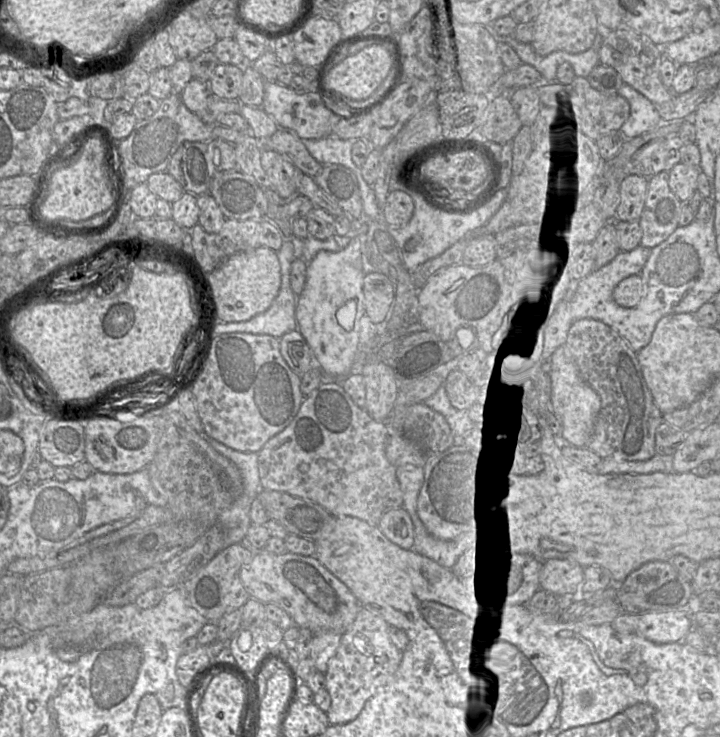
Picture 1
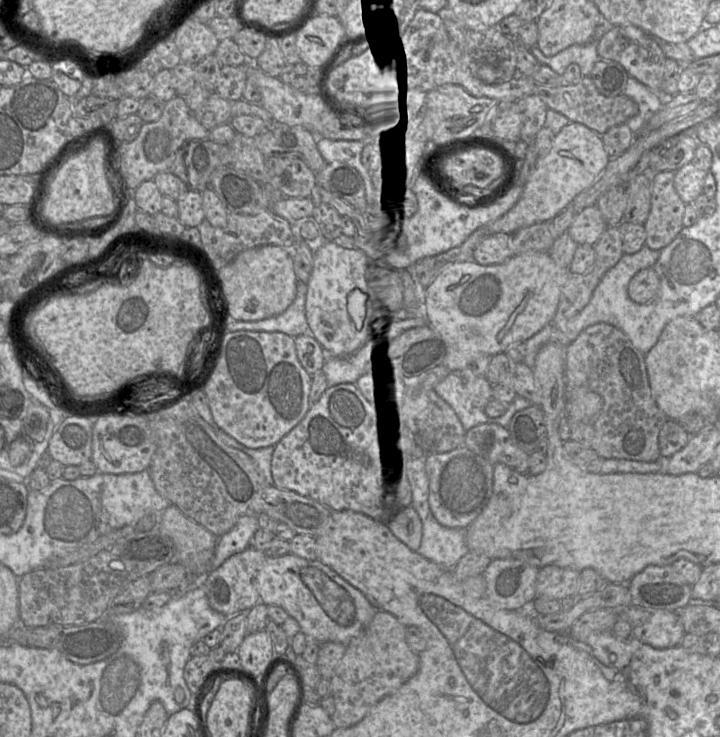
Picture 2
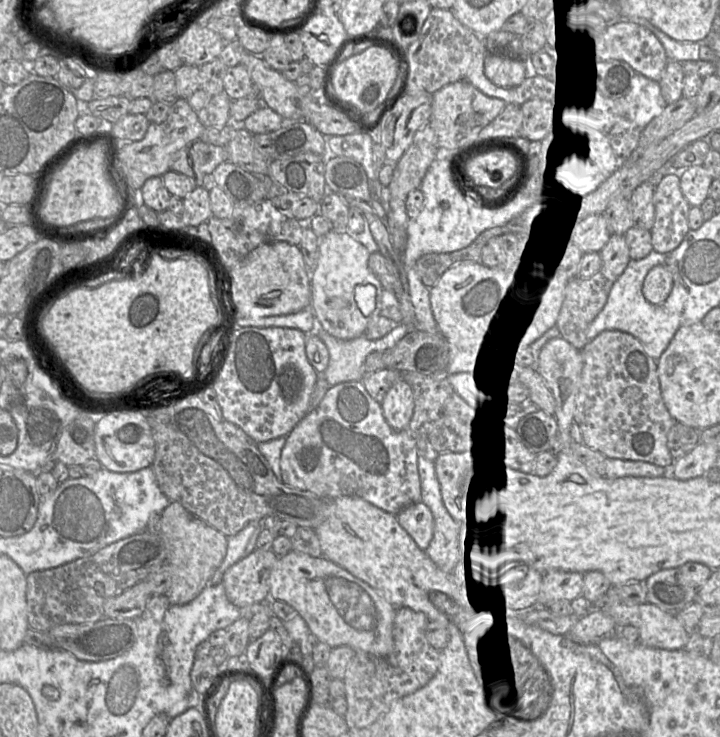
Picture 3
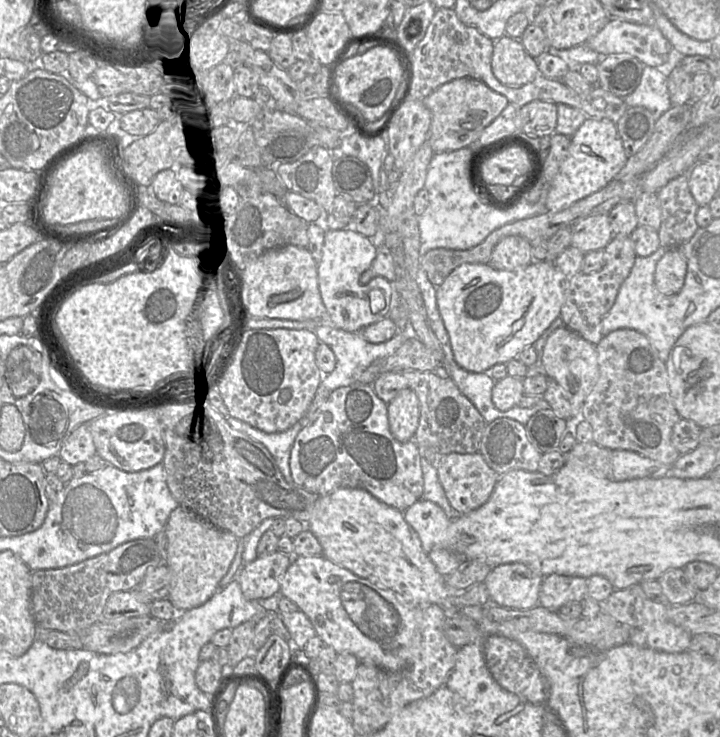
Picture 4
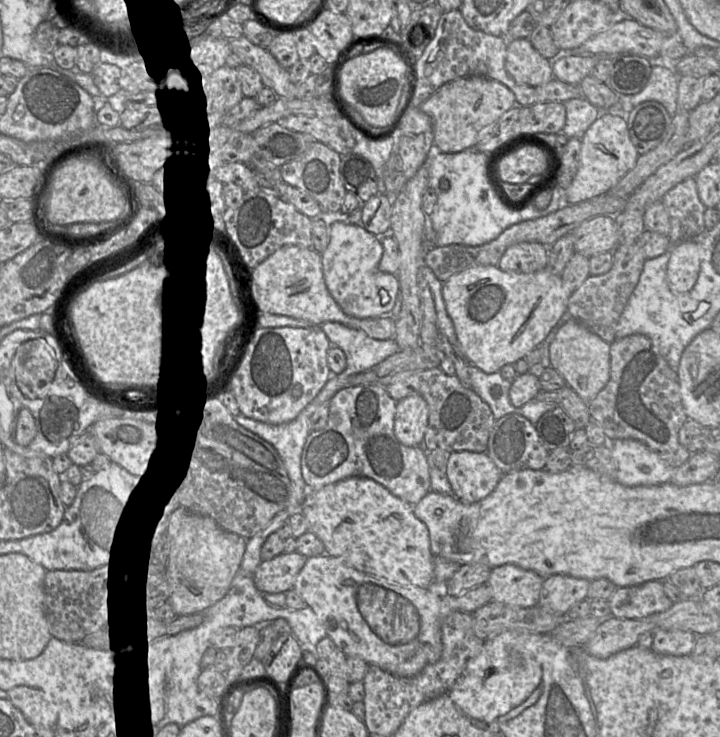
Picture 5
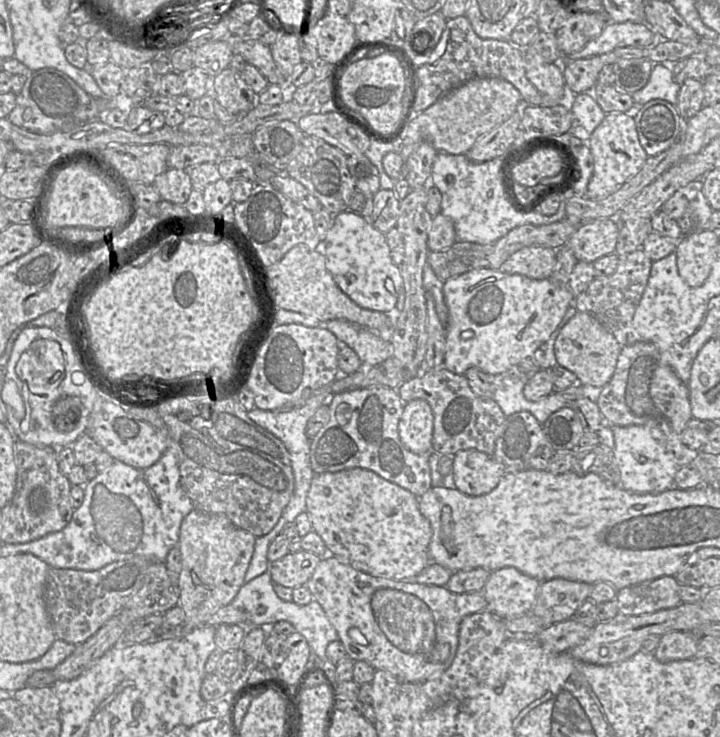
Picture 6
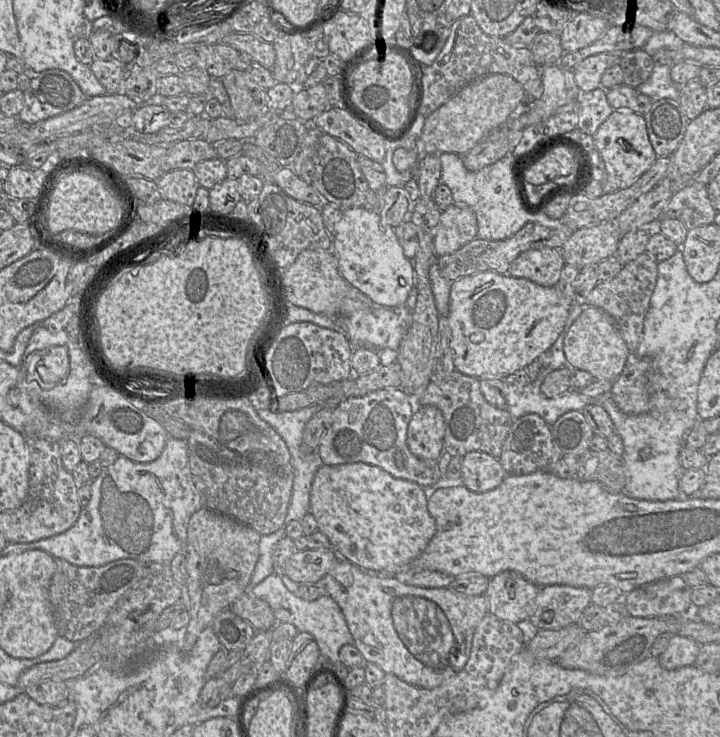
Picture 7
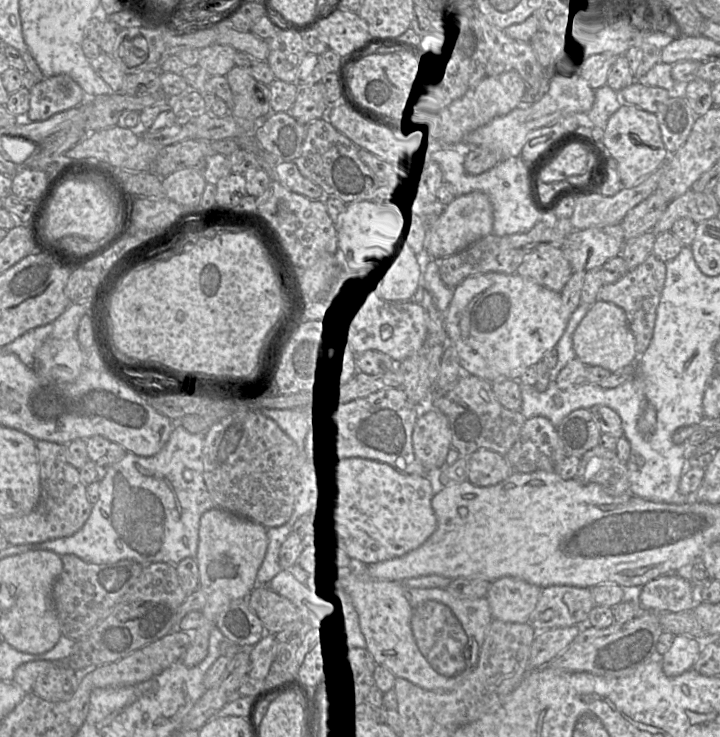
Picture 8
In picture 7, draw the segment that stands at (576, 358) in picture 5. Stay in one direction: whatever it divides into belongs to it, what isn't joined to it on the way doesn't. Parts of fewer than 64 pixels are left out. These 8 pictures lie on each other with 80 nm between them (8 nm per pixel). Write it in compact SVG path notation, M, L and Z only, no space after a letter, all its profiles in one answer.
M586 306L564 337L567 368L590 373L596 380L614 381L622 372L630 350L615 319L601 308Z

